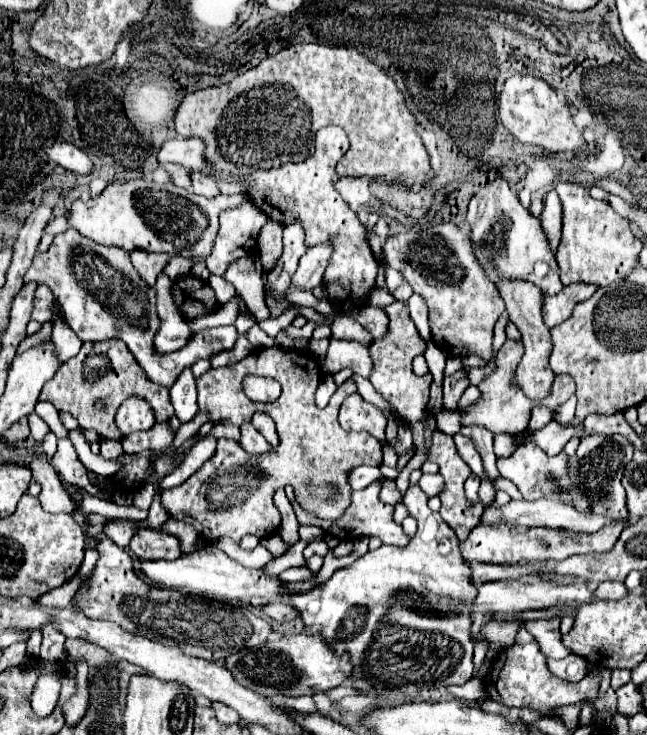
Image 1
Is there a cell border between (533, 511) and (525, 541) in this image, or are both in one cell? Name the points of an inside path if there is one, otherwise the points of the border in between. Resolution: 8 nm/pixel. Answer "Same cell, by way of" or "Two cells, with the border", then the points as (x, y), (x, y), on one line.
Two cells, with the border (522, 528), (544, 527), (551, 529), (563, 529), (563, 531), (566, 533)

